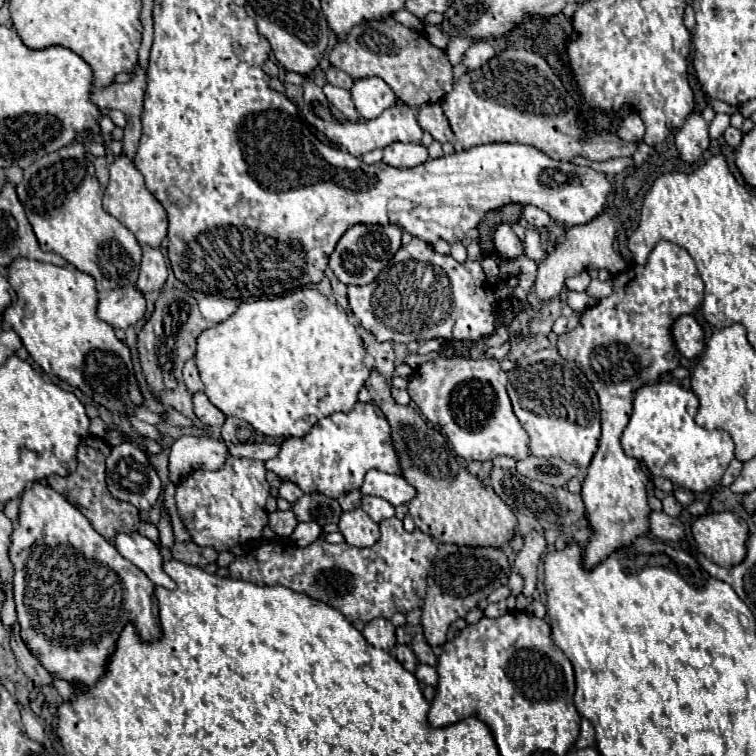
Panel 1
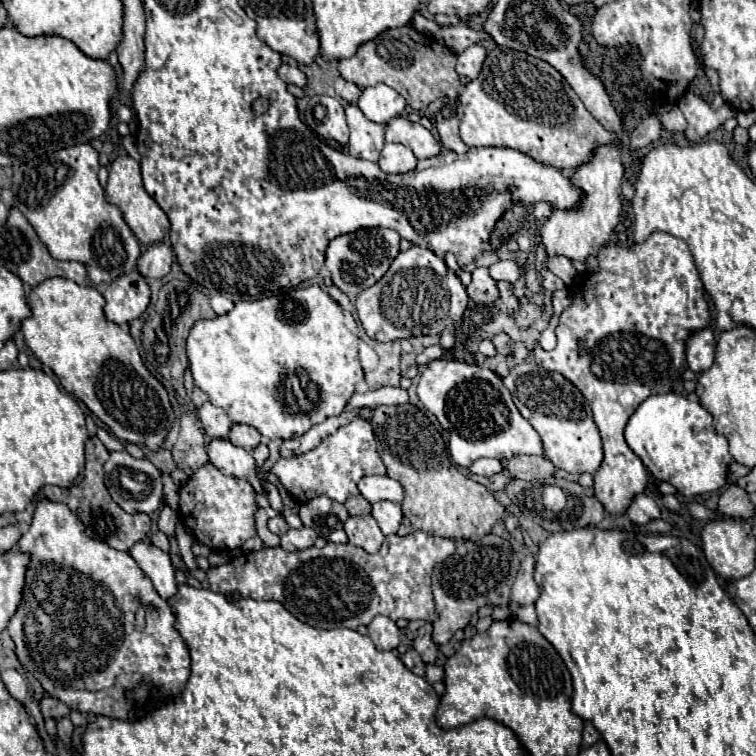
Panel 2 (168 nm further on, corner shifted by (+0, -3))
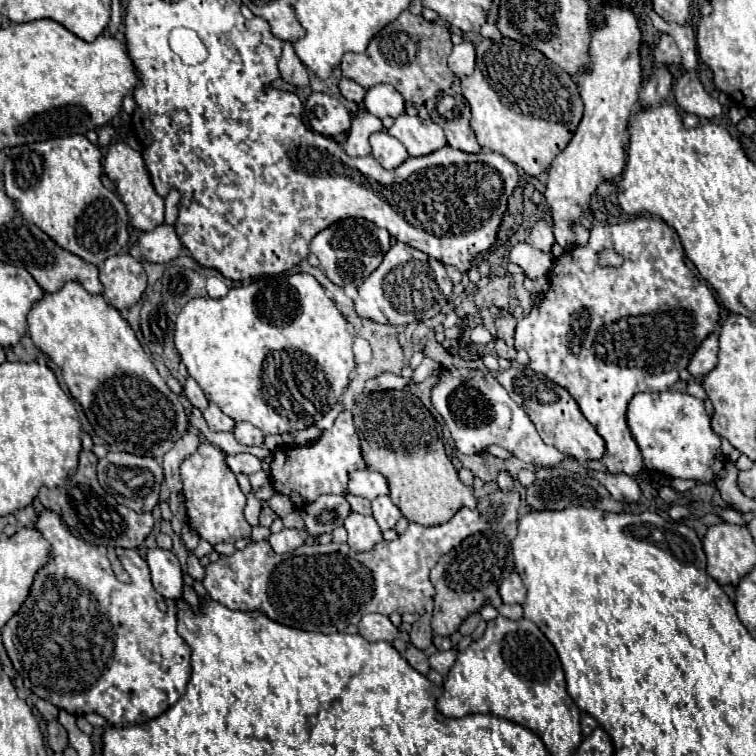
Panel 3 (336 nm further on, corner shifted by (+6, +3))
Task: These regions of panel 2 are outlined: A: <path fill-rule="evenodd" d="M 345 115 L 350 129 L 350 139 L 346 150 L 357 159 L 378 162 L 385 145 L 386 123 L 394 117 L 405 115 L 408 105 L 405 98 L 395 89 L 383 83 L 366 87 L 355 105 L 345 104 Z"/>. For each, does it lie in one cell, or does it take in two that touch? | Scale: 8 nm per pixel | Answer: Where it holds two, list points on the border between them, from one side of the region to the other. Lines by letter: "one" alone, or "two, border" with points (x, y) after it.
A: two, border (356, 103), (358, 108), (368, 118), (374, 122), (385, 124)

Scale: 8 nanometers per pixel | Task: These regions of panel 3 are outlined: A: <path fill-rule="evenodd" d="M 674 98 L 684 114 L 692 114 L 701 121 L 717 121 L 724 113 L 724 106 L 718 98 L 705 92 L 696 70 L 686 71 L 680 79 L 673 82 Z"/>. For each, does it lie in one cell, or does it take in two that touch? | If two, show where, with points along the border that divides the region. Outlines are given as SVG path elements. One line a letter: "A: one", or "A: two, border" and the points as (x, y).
A: one

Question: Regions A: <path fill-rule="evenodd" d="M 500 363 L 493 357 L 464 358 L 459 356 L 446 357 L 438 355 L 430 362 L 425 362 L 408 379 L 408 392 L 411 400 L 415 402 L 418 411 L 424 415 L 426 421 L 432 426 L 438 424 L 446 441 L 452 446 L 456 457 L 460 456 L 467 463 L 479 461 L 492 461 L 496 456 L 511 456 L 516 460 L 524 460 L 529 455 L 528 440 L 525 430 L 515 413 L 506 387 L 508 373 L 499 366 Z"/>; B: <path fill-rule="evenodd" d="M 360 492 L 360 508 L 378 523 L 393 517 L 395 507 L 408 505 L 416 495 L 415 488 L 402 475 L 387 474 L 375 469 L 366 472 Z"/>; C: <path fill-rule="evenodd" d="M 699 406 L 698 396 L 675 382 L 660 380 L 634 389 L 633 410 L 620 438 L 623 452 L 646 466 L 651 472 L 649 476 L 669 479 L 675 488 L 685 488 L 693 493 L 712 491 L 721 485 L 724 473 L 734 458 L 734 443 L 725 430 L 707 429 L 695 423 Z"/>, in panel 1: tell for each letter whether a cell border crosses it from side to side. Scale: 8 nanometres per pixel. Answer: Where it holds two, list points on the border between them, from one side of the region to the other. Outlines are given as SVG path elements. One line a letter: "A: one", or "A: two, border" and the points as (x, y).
A: one
B: two, border (362, 494), (382, 497), (394, 507)
C: one

